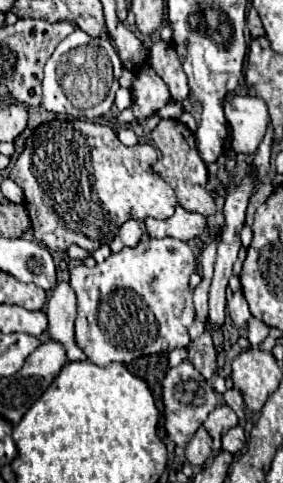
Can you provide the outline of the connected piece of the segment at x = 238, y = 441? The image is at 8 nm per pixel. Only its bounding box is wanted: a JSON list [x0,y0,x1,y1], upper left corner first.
[222,427,246,453]

